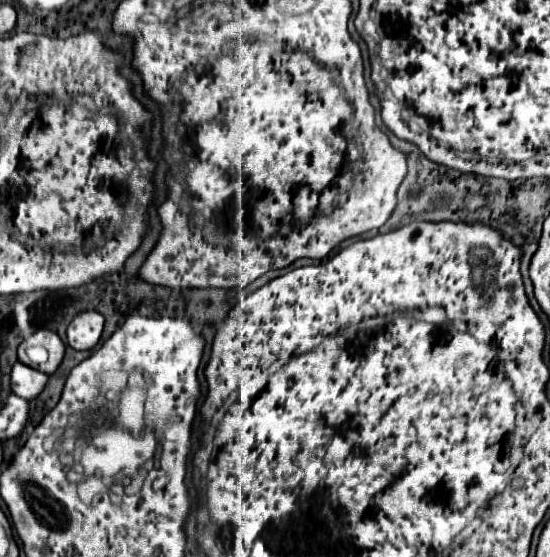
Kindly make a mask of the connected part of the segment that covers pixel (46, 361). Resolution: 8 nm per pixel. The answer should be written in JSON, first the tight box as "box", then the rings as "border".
{"box":[19,329,65,375],"border":[[[39,329],[19,345],[19,361],[41,373],[51,375],[65,353],[65,345],[55,331]]]}

